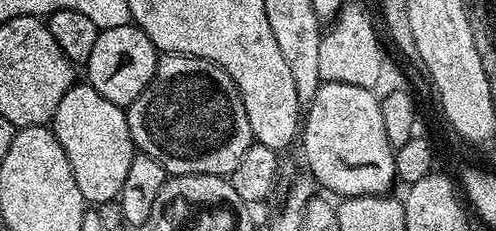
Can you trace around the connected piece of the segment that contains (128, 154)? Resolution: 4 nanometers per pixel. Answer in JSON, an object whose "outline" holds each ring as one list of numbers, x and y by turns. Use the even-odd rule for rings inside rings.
{"outline":[[87,82,73,83,63,98,59,98,59,106,55,106,51,127,55,138,59,138,59,146,63,146,67,154,67,162,71,162,71,174,75,174,79,194,83,194,86,205,111,202,121,195,127,170,131,170,135,155,125,113,122,105,107,102,107,98]]}

